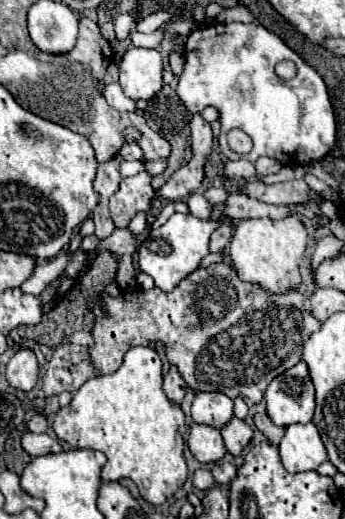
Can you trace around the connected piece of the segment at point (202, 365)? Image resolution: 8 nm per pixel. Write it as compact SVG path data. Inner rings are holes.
M213 263L207 269L197 269L187 275L171 293L161 289L151 291L125 291L119 297L99 297L89 305L97 317L93 327L91 357L99 375L115 373L131 345L149 345L163 341L167 347L167 357L179 367L185 383L195 391L221 391L227 397L243 397L247 405L257 405L267 385L301 361L301 351L305 341L321 327L311 315L311 303L299 291L287 291L283 295L269 293L259 285L245 283L237 277L235 269L227 263ZM107 301L109 315L103 315L101 303Z

